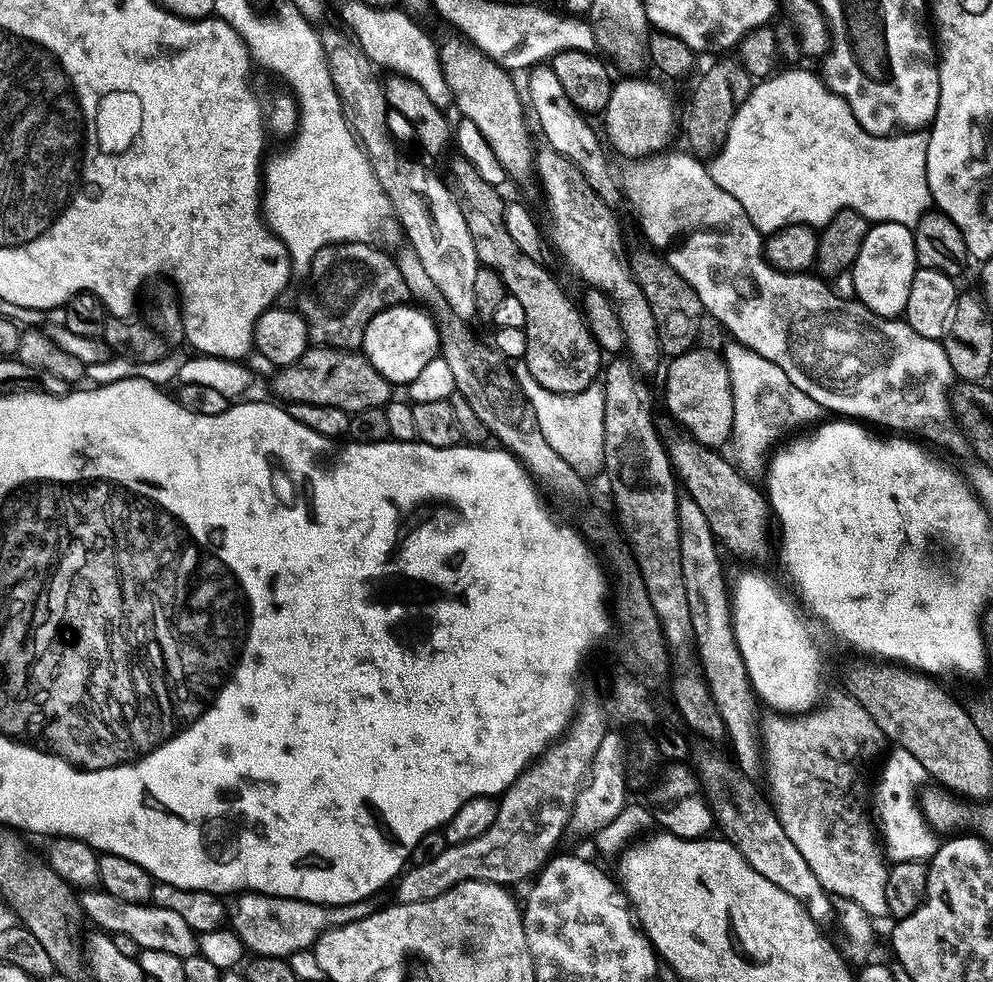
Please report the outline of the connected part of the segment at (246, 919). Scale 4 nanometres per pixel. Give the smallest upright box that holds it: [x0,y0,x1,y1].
[230,891,387,958]

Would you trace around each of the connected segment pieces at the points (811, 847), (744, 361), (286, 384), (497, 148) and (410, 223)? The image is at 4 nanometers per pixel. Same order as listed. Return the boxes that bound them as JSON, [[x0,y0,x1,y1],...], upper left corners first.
[[759,696,890,917],[722,342,822,474],[271,346,394,414],[439,39,534,177],[320,28,481,321]]

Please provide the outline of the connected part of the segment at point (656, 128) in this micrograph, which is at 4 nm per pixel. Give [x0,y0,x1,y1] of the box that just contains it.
[602,78,678,162]

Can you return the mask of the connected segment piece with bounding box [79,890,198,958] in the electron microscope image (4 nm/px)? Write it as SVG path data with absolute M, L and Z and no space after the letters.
M84 890L79 893L80 904L84 908L89 921L96 923L97 929L112 936L126 934L138 942L140 949L166 950L166 954L174 954L181 958L195 957L198 952L198 940L190 926L174 910L162 910L154 903L135 904L122 902L103 890Z

